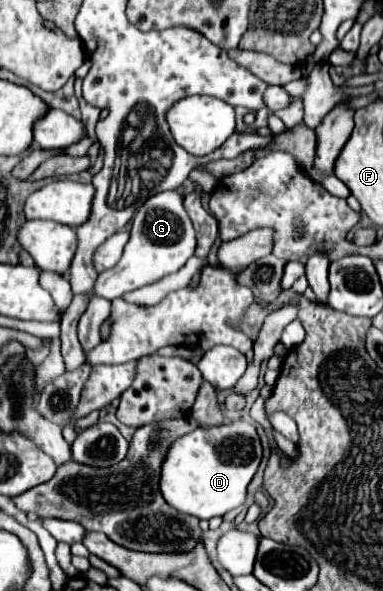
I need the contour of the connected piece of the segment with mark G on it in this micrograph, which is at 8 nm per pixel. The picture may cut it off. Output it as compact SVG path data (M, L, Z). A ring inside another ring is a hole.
M163 191L149 197L145 205L139 207L131 223L131 239L125 245L121 261L117 267L101 273L95 283L97 295L105 295L109 301L179 271L195 253L195 229L183 207L183 195L179 191Z

